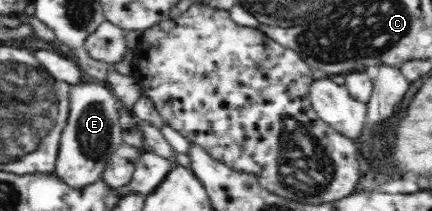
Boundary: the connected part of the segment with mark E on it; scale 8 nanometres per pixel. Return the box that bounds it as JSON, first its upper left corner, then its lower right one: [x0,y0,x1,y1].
[54,79,123,189]

